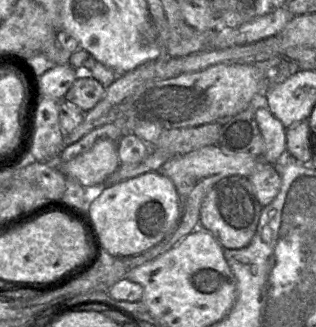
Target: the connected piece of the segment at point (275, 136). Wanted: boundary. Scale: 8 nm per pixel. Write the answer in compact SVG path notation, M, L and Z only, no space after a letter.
M266 105L255 108L254 115L264 139L265 150L262 159L276 164L286 151L286 127L270 112Z

